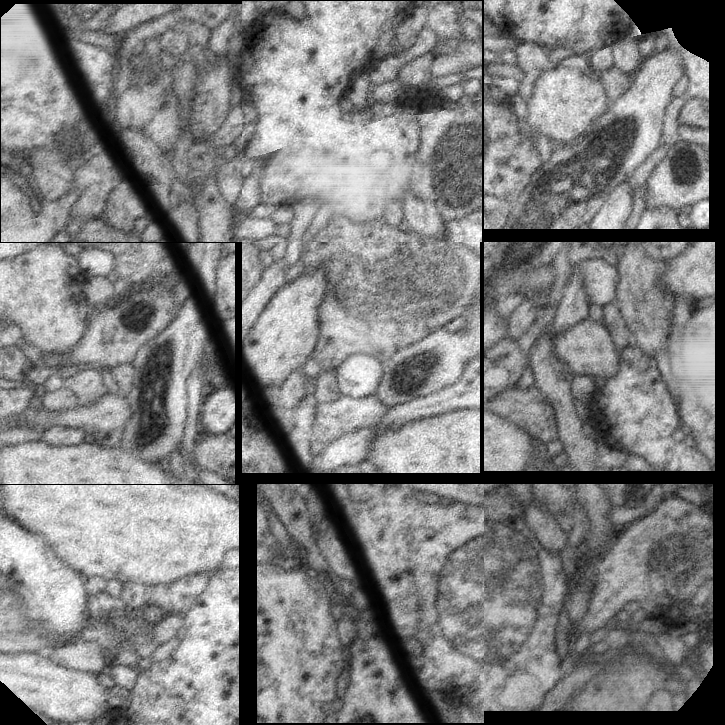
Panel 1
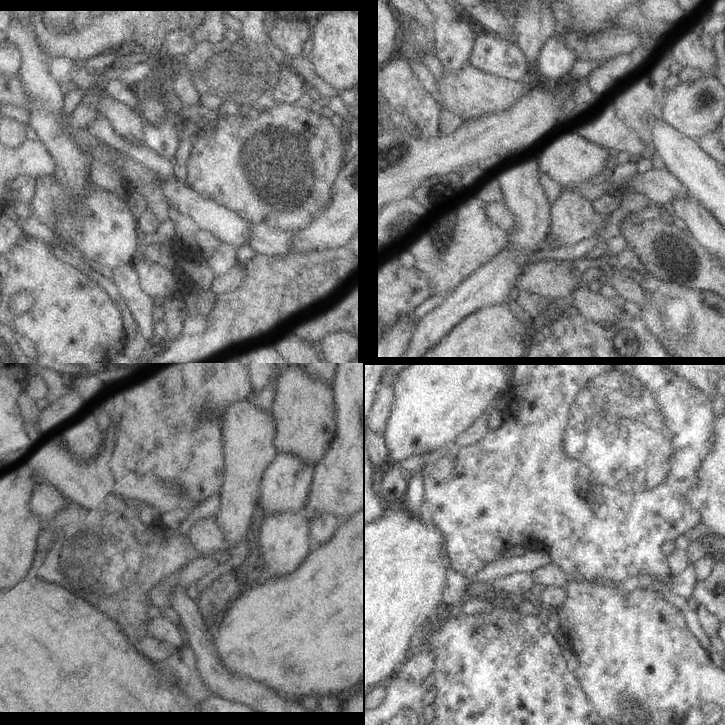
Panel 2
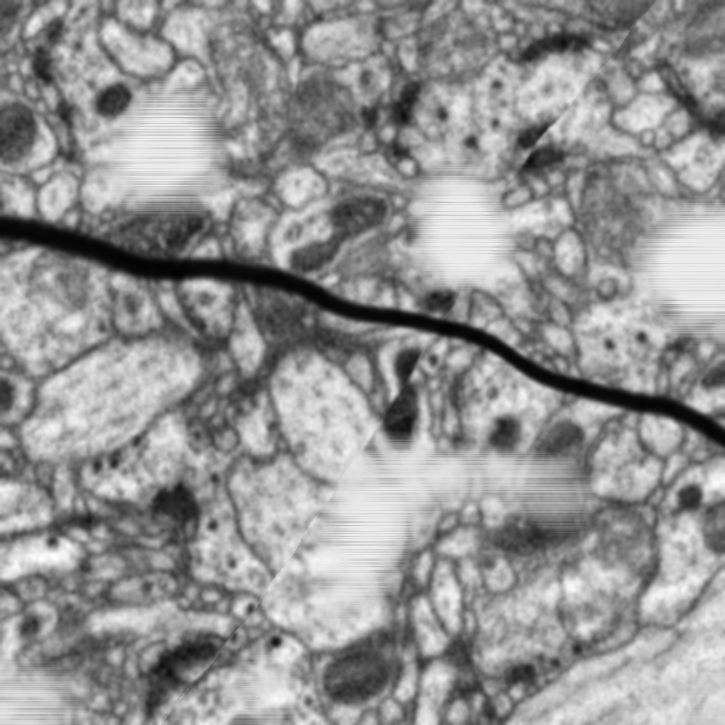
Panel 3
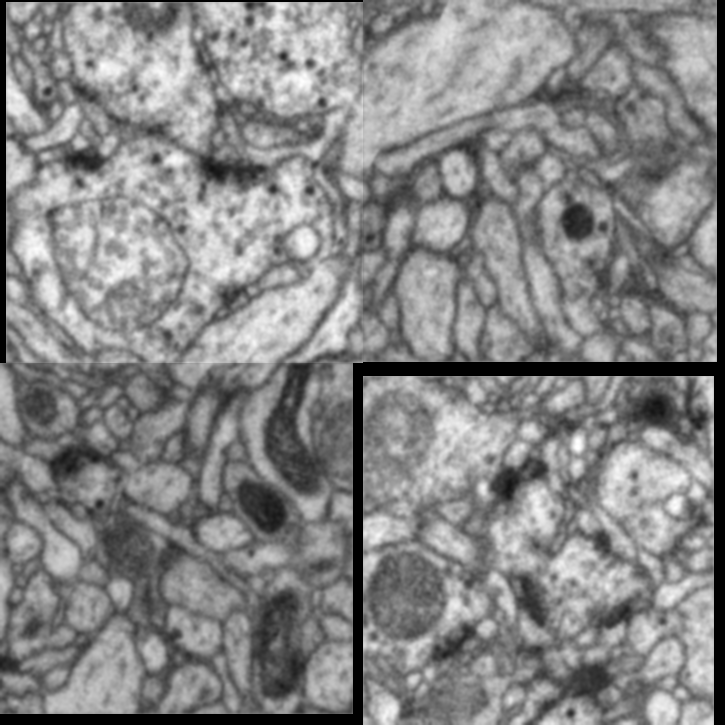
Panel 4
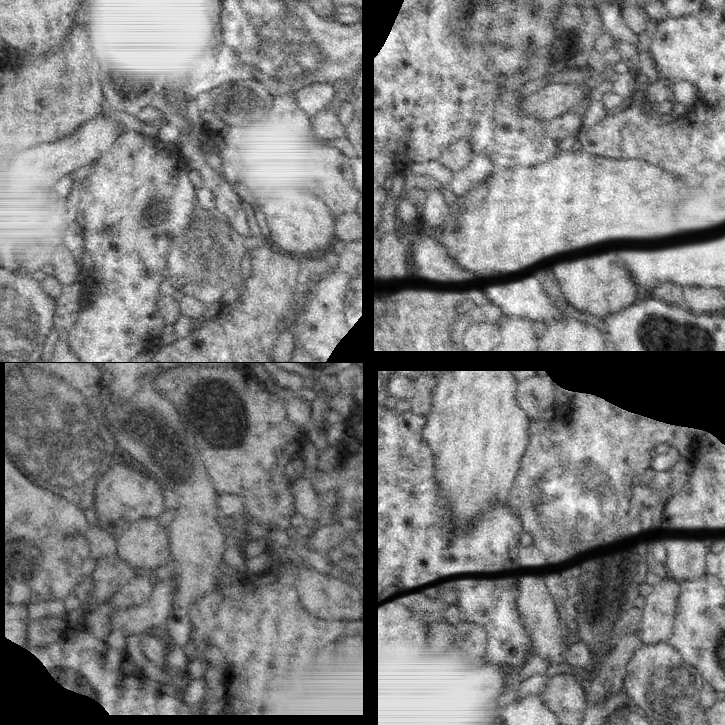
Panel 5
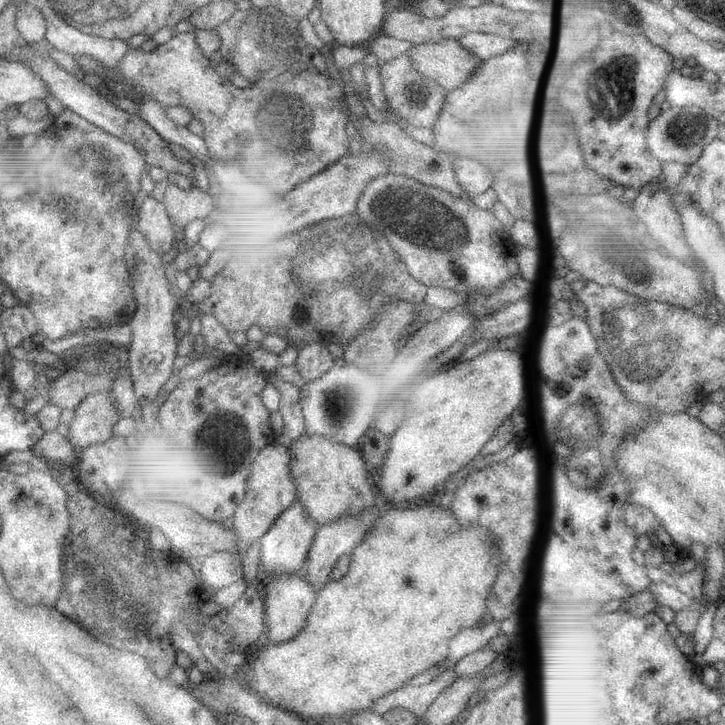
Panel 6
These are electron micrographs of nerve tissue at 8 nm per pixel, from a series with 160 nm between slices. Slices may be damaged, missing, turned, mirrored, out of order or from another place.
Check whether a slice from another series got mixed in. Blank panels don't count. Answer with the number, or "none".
none

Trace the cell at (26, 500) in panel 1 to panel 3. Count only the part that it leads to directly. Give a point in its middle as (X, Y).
(307, 571)

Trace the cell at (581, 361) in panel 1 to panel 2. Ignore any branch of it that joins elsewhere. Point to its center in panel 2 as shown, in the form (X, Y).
(568, 160)

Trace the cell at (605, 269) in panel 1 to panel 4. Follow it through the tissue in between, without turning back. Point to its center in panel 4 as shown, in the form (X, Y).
(222, 531)

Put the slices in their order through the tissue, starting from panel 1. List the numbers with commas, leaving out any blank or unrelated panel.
1, 4, 2, 6, 5, 3

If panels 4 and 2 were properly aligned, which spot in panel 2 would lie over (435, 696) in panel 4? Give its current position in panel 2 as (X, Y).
(242, 74)

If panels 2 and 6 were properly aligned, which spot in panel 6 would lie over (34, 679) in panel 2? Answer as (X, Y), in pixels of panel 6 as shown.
(39, 711)

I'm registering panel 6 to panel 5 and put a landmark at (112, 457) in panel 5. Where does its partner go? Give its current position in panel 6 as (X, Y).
(130, 506)

